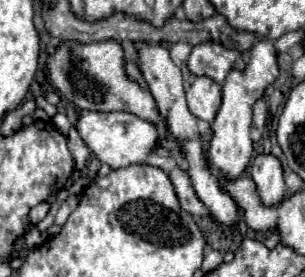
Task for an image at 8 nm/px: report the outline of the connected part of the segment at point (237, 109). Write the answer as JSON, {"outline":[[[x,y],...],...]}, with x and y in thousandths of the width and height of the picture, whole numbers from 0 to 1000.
{"outline":[[[852,141],[846,155],[826,162],[826,177],[813,184],[807,206],[813,206],[807,242],[793,256],[761,249],[748,264],[748,278],[734,285],[734,300],[728,300],[728,386],[689,451],[702,466],[702,495],[695,495],[689,531],[682,531],[682,567],[689,567],[695,596],[748,646],[793,632],[813,581],[826,574],[826,502],[820,502],[826,386],[846,357],[866,350],[872,314],[892,307],[918,271],[911,191],[905,191],[892,148]]]}

